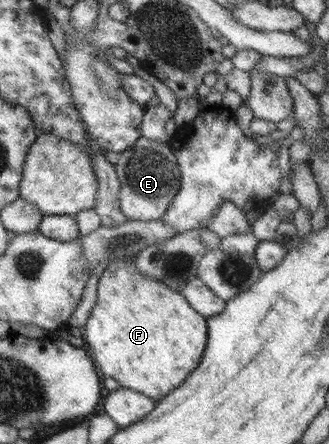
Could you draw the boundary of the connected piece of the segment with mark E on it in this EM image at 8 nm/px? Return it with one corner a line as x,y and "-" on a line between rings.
140,136
136,143
120,153
115,168
121,183
119,200
127,219
152,221
165,215
181,188
181,171
175,150
170,143

